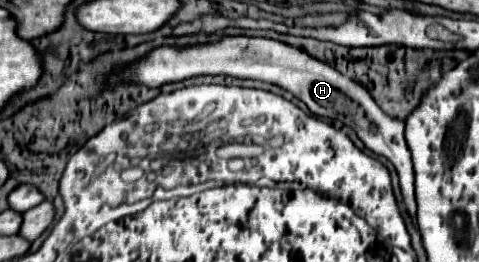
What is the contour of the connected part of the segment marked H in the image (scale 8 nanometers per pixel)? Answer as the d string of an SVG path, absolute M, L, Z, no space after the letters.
M224 36L216 44L198 44L198 46L158 46L148 54L132 60L124 68L114 66L110 76L104 80L102 90L114 90L122 84L136 84L146 88L160 88L164 84L184 82L196 76L232 76L232 78L250 78L266 84L276 84L298 100L302 100L312 114L332 120L342 120L350 126L360 140L376 154L386 156L398 170L400 188L410 216L416 214L414 202L414 170L412 158L406 138L404 138L404 122L396 122L396 118L386 116L372 96L354 80L342 76L338 70L330 68L326 62L318 62L318 58L304 54L296 46L286 46L284 42L272 38L258 36Z

